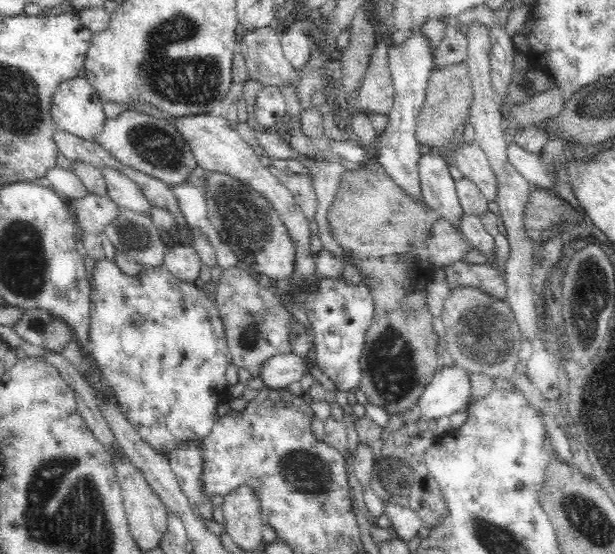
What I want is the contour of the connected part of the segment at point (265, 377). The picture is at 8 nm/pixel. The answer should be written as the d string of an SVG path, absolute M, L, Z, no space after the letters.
M290 353L278 354L262 362L257 377L267 389L286 389L290 383L300 380L305 368L303 362Z

